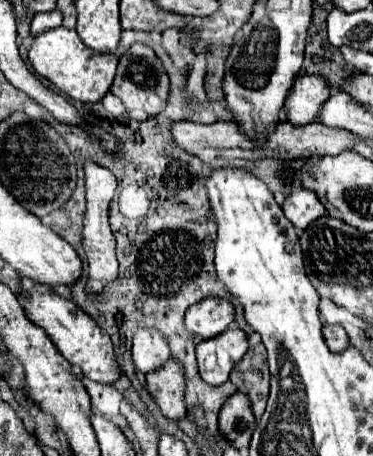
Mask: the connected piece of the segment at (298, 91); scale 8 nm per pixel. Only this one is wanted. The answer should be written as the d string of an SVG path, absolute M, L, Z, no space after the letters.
M316 74L298 76L292 90L294 92L286 98L286 108L288 108L288 120L298 126L314 122L320 108L332 94L328 80Z

